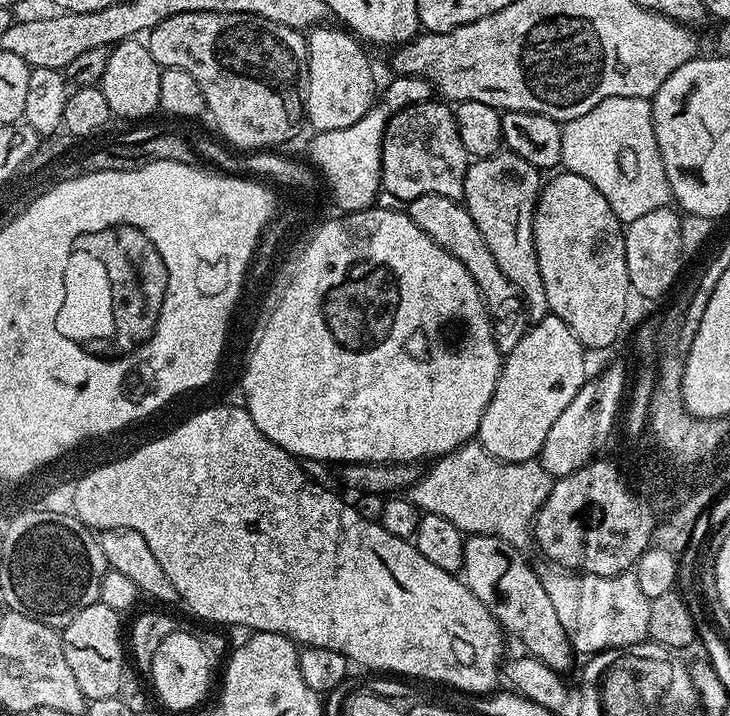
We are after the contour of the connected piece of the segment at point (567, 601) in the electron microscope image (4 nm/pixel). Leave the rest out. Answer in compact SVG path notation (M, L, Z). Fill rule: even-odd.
M559 566L549 569L549 572L540 572L540 581L546 586L546 594L550 594L550 602L554 602L554 610L558 610L558 619L562 622L562 630L566 630L566 638L570 638L573 653L595 654L648 640L652 601L642 594L636 575L605 578L577 574Z

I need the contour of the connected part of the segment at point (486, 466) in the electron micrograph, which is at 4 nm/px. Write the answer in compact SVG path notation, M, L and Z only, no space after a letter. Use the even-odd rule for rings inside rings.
M469 442L455 448L453 452L439 457L429 468L432 469L425 476L423 473L410 489L412 505L419 508L421 513L438 514L446 518L446 522L454 522L454 526L468 536L493 536L517 550L523 549L527 540L529 543L538 510L546 502L554 483L554 478L541 466L539 459L507 464L505 460L491 456L479 442Z

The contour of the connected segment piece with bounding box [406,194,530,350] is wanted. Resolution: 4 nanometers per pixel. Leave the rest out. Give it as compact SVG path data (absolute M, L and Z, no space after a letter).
M422 194L418 198L407 201L408 216L418 226L418 230L426 233L431 240L438 242L450 255L458 258L462 266L470 272L470 278L478 286L484 304L488 308L488 316L492 319L496 334L496 344L500 349L507 349L528 333L530 321L528 311L519 290L502 274L498 262L494 262L494 254L486 247L486 240L474 226L474 218L470 218L467 207L459 200L451 200L438 194Z

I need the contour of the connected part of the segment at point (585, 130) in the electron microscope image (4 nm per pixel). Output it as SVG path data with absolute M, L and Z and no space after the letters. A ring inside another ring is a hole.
M607 96L594 110L582 114L578 118L567 121L562 127L561 165L567 171L586 178L610 202L610 210L619 218L621 225L634 222L634 218L642 218L642 214L650 214L650 210L669 207L672 200L670 182L666 178L666 170L662 164L662 154L658 150L658 142L652 125L652 105L642 98L614 98Z

